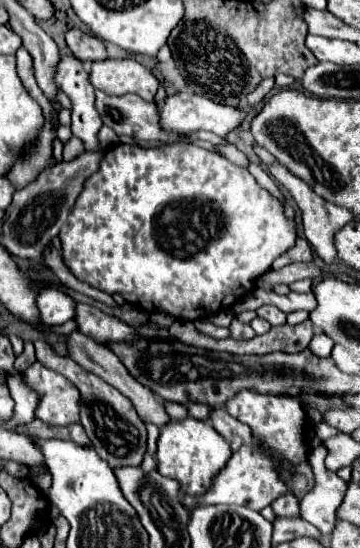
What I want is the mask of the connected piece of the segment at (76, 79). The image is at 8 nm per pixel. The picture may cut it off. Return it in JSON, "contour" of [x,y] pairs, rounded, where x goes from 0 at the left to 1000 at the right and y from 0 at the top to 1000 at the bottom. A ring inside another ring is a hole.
{"contour":[[[169,104],[158,137],[153,137],[158,159],[192,173],[203,188],[197,206],[197,235],[203,246],[231,257],[236,276],[275,276],[275,254],[269,243],[281,235],[281,217],[264,203],[264,162],[247,151],[247,133],[225,126],[225,111],[208,104]]]}

